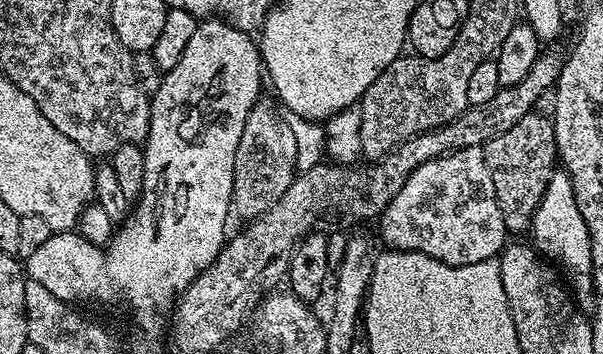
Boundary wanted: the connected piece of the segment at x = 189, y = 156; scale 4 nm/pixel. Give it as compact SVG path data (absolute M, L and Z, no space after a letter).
M217 16L206 17L198 21L195 33L191 36L191 41L187 44L187 49L183 51L183 56L175 68L171 68L162 77L159 92L151 95L149 103L149 135L145 137L143 151L145 159L143 160L143 186L141 197L135 202L135 209L126 217L125 221L120 223L119 229L107 243L107 249L99 246L92 246L86 238L81 237L77 232L53 232L50 233L47 244L40 248L35 248L31 256L27 259L27 274L32 281L43 284L51 296L55 296L60 302L70 304L81 304L77 302L98 302L101 306L113 306L116 302L122 302L127 309L133 313L133 318L137 321L137 326L145 334L157 338L161 334L161 329L166 329L166 315L174 309L174 303L184 292L184 290L196 278L212 264L219 252L226 243L227 232L225 225L231 219L231 203L233 200L233 173L238 170L235 164L235 152L239 148L239 136L243 136L243 124L247 124L247 116L251 108L262 97L261 78L263 82L263 63L261 61L261 52L256 41L253 42L248 33L243 30L237 30L230 22L226 22Z

